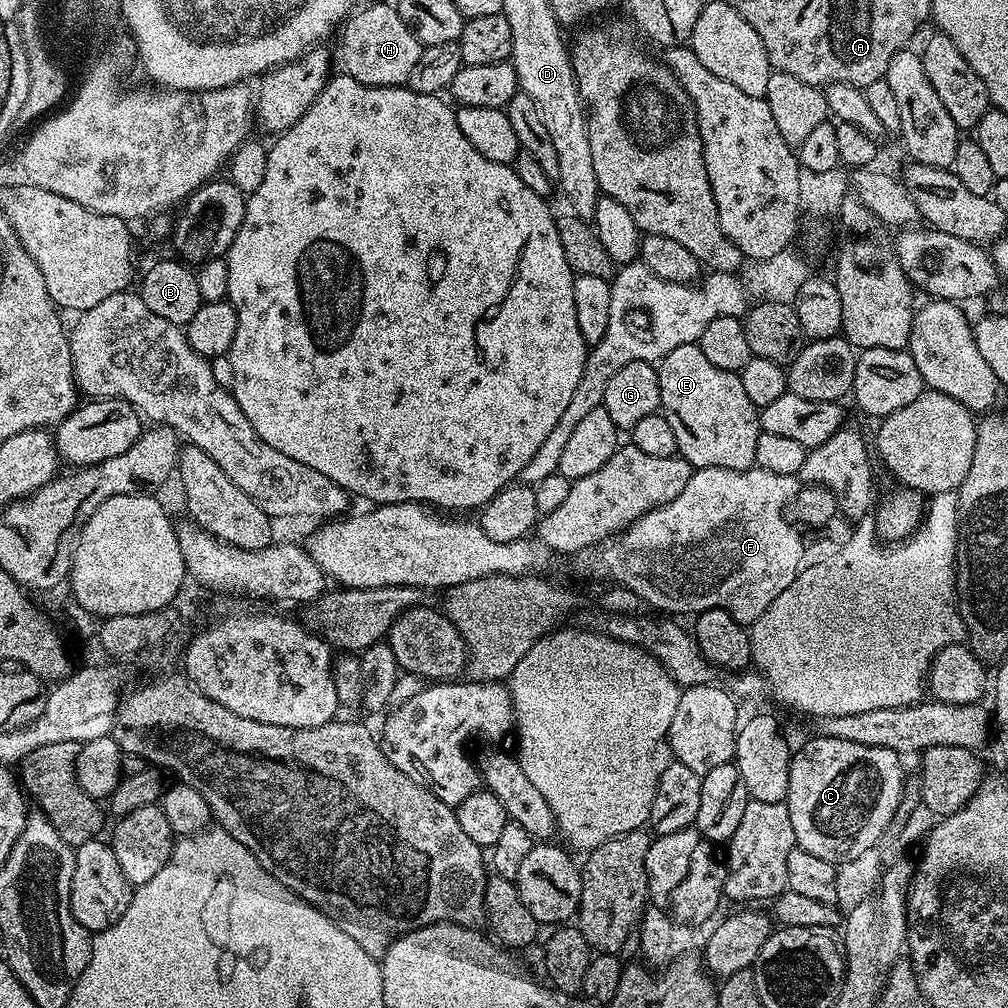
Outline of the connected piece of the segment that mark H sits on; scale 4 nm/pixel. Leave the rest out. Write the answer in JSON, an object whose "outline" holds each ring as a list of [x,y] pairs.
{"outline":[[[391,3],[362,8],[353,11],[342,28],[344,33],[340,36],[340,56],[344,59],[343,71],[358,82],[379,88],[407,85],[410,72],[422,51],[418,38],[414,38]]]}

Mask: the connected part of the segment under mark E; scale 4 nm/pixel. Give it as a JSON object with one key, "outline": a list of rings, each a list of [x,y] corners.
{"outline":[[[699,343],[683,344],[678,346],[678,350],[670,350],[670,354],[659,361],[656,373],[660,387],[659,411],[674,429],[674,438],[678,438],[677,453],[689,460],[693,469],[725,468],[744,472],[755,465],[754,450],[758,446],[758,434],[762,431],[760,414],[746,395],[737,373],[718,370],[718,366],[713,366],[706,359],[706,354],[702,354]]]}

